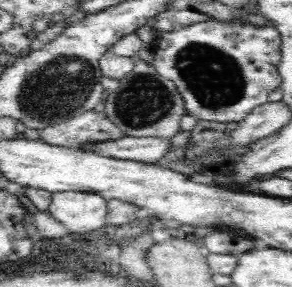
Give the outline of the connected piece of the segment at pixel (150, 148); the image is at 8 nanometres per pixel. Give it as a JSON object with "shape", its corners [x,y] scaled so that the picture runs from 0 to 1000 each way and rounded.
{"shape":[[[418,477],[404,491],[329,505],[301,526],[346,544],[387,547],[411,557],[527,568],[562,547],[589,519],[589,488],[565,477]]]}

